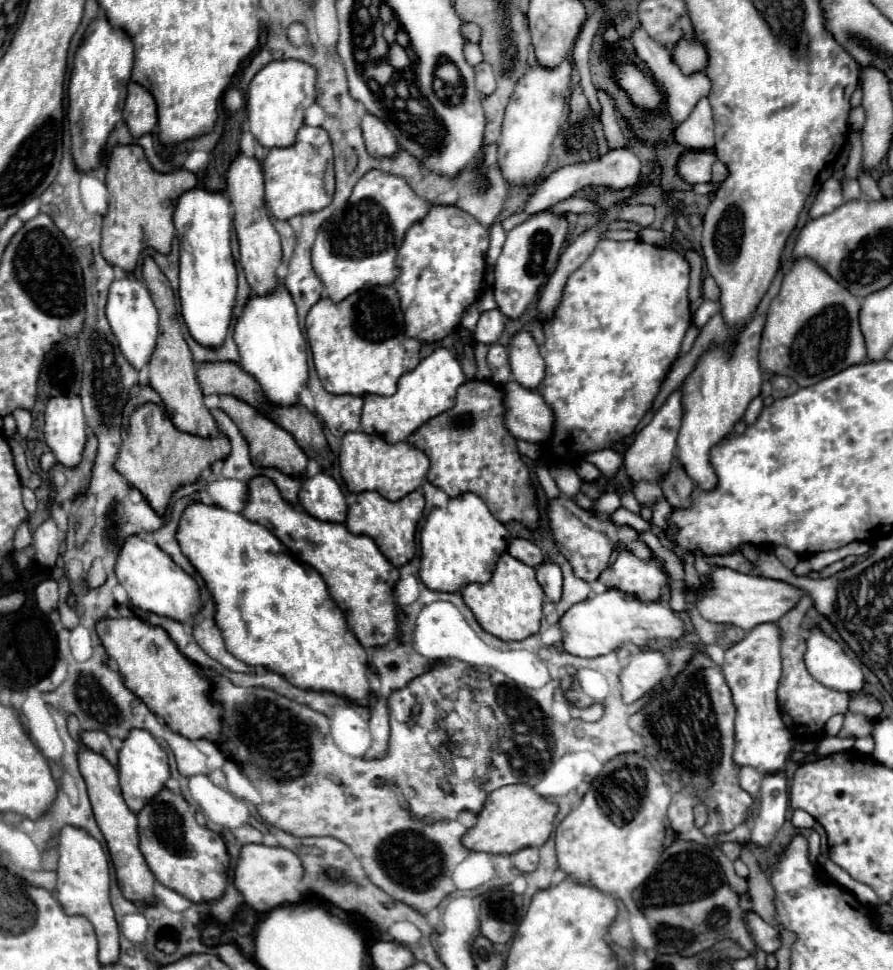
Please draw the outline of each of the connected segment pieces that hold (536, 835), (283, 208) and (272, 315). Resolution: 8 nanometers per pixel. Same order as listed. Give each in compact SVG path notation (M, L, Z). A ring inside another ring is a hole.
M525 783L505 785L489 793L483 811L477 815L477 825L471 827L463 837L463 845L471 851L503 855L511 855L523 847L541 847L553 831L553 819L557 809L559 807L555 803L537 795L533 787Z
M303 125L297 133L297 143L285 149L271 149L263 161L265 201L273 217L291 219L295 215L325 209L335 195L333 181L333 149L325 129Z
M279 283L271 295L265 297L253 295L247 301L235 325L233 339L239 347L243 371L249 371L249 375L253 375L257 383L261 383L261 389L265 391L271 403L279 407L291 407L293 403L299 401L299 393L309 381L307 345L305 345L307 341L297 323L297 311L293 299L283 283Z

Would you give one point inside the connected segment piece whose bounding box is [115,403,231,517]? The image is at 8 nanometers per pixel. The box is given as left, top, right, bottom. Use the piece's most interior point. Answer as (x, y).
(156, 459)

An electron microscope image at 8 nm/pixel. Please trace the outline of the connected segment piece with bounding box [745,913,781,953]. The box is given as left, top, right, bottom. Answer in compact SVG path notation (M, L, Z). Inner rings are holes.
M747 913L747 923L751 927L751 933L757 941L757 947L765 949L767 953L775 953L781 947L781 939L779 939L779 931L775 927L771 927L769 923L765 923L759 915L755 913Z

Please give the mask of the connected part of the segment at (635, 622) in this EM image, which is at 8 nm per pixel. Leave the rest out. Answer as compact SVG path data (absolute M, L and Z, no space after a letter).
M605 591L601 595L595 595L591 599L585 599L577 605L573 605L561 619L561 629L565 633L563 637L563 649L569 651L571 655L579 655L579 657L599 657L599 655L607 655L611 651L617 651L625 641L637 645L637 647L645 647L649 641L653 639L681 639L687 633L685 621L677 617L677 613L673 613L667 605L663 603L641 603L641 601L627 601L623 599L623 595L619 591Z

